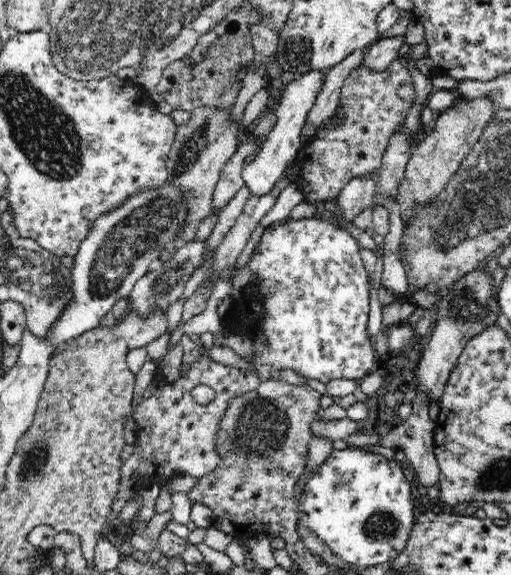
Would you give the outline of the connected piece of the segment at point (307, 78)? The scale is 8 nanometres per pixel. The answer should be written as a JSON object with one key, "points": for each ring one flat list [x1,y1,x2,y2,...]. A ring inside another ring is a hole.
{"points":[[310,71,286,84,284,93,275,105,277,121,274,128,267,134,257,154,246,162,241,170,250,197,261,197,270,193,278,180,284,176,290,162,297,158,303,147,300,140,302,124,306,121,309,110,315,105,323,80,324,72]]}

